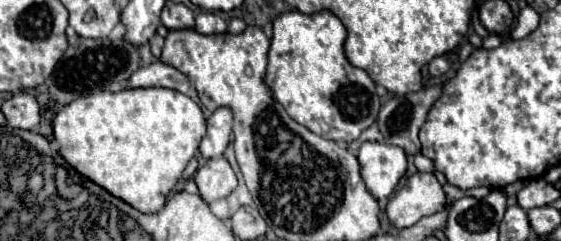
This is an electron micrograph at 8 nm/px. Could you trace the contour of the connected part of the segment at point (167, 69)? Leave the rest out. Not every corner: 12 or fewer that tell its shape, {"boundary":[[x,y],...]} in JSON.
{"boundary":[[161,61],[145,65],[129,87],[167,87],[191,91],[187,77]]}

